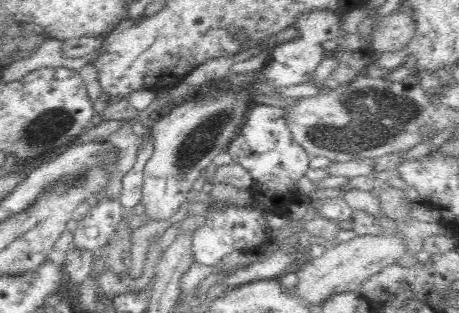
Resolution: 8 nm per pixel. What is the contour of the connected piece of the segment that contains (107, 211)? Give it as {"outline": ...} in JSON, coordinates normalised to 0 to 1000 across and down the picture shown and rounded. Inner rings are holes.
{"outline":[[[224,623],[218,649],[168,709],[168,728],[157,744],[163,796],[205,805],[218,789],[231,792],[259,706],[279,690],[257,633],[231,626]]]}

